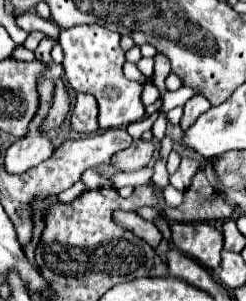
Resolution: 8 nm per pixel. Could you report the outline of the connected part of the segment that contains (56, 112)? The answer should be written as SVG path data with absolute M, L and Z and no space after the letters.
M57 80L53 104L51 104L49 116L45 120L45 130L57 128L65 120L65 116L67 116L69 110L71 110L71 104L69 104L69 96L67 96L67 90L65 90L65 82L63 80Z

